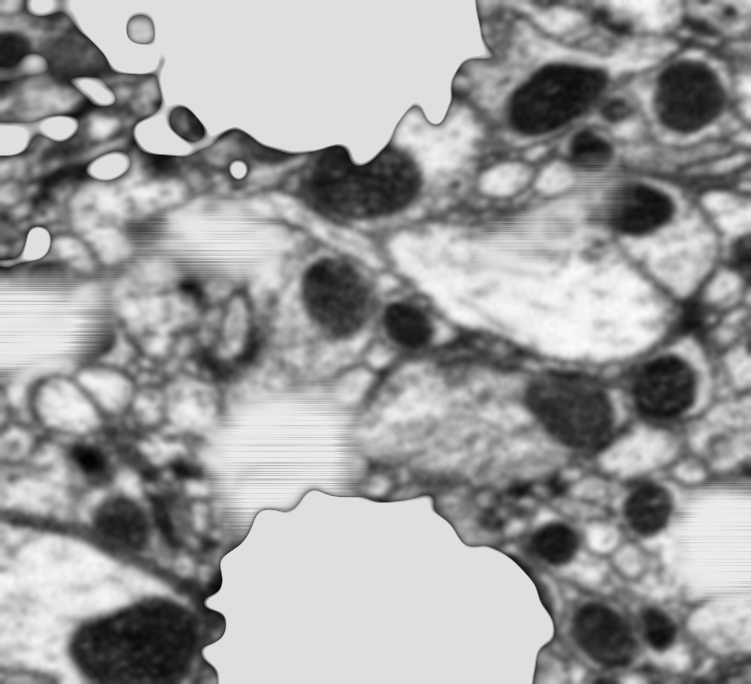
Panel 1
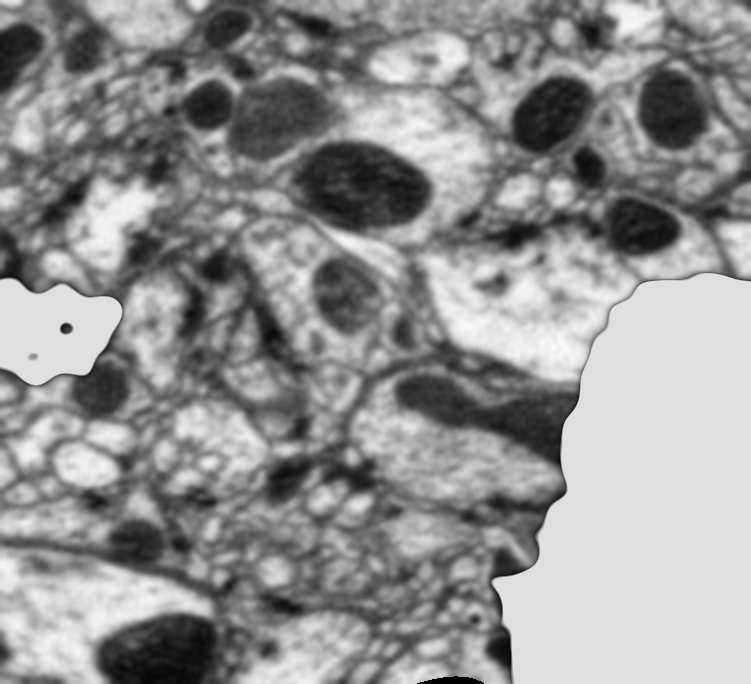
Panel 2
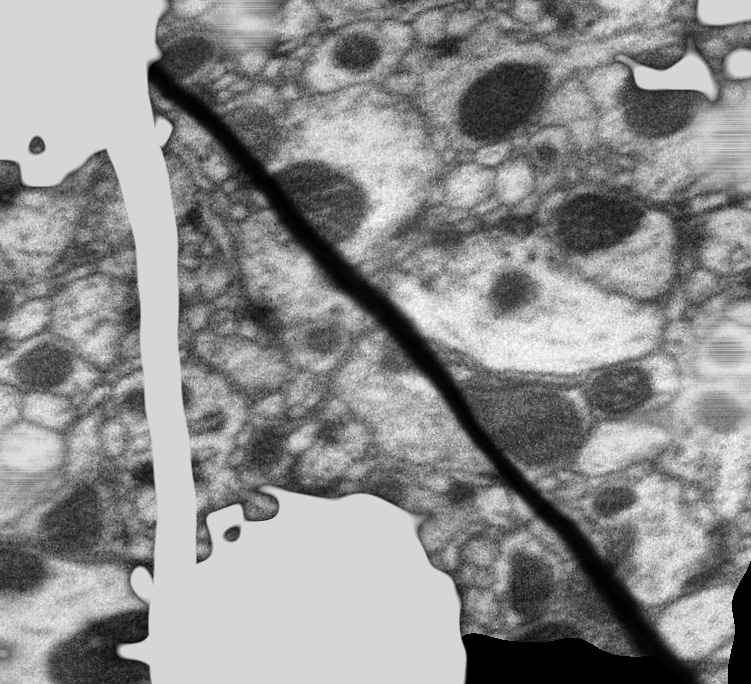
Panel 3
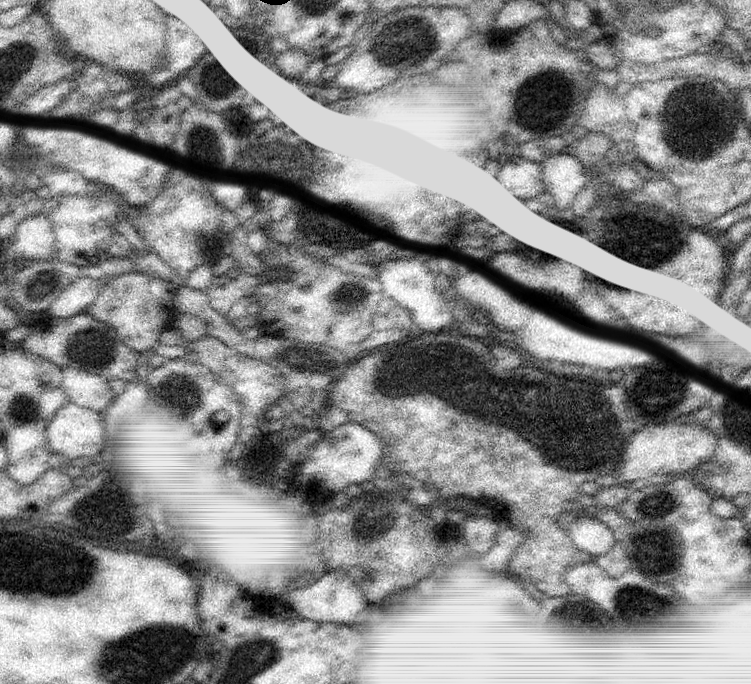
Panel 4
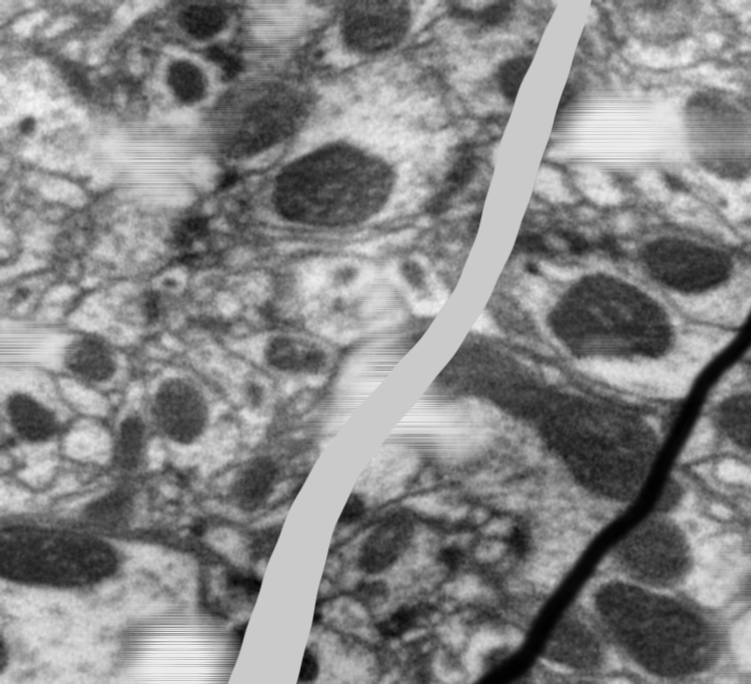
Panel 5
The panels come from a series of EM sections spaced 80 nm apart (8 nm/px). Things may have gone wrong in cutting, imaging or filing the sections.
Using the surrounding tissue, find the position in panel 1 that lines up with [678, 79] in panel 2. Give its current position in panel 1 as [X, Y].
[700, 71]

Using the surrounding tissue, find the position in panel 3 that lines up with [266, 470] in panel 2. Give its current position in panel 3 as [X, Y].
[246, 433]

